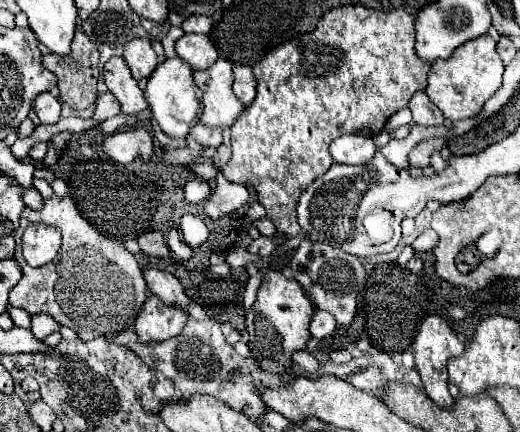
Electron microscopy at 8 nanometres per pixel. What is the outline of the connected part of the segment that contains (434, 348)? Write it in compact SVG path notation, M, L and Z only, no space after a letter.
M426 315L424 321L420 323L418 327L418 333L414 337L414 343L412 343L412 349L414 349L414 363L416 363L416 369L422 377L422 385L424 385L424 391L426 395L438 403L440 407L450 407L454 405L454 397L448 393L448 371L446 371L446 361L450 357L458 357L462 351L464 351L464 345L460 343L460 339L456 337L456 333L450 329L450 325L446 323L444 317L440 315Z

